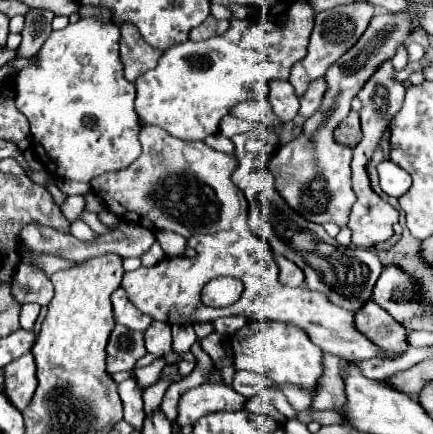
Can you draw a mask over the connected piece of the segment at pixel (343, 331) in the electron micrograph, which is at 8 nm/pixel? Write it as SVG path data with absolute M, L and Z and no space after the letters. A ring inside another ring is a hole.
M220 231L214 235L194 235L188 245L198 251L194 259L188 257L166 257L152 267L140 267L136 271L124 273L122 289L128 299L152 319L164 321L168 325L192 325L198 321L214 321L228 315L244 315L258 321L286 321L292 325L302 325L310 339L322 347L326 353L340 357L342 361L364 361L382 359L386 353L378 349L368 337L364 337L356 325L350 311L328 301L326 295L302 287L286 287L278 281L278 265L268 243L256 237L252 231ZM216 277L234 277L244 283L244 297L228 307L208 307L200 301L202 287Z

